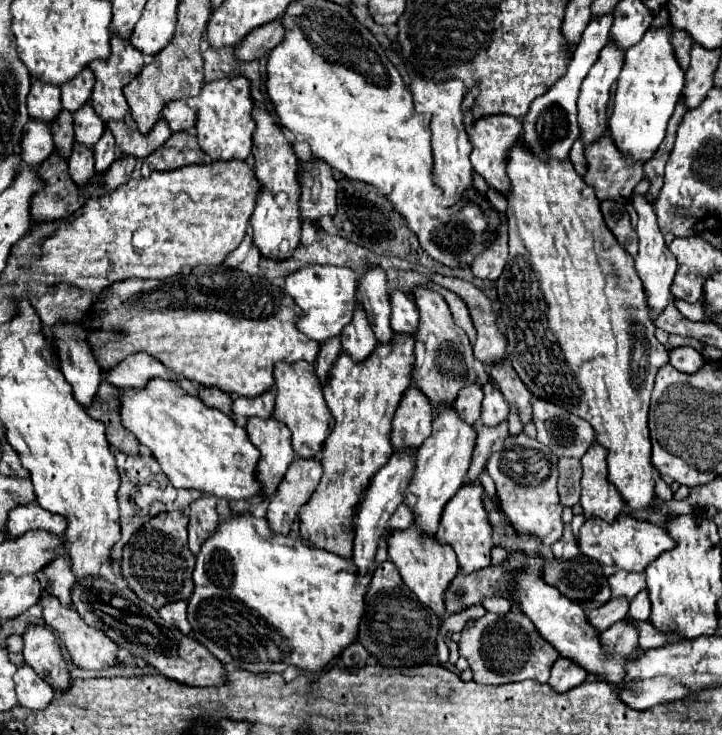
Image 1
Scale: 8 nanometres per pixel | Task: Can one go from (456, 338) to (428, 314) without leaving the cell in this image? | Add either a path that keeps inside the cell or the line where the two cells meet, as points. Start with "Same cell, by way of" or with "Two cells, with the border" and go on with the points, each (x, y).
Same cell, by way of (443, 326)

